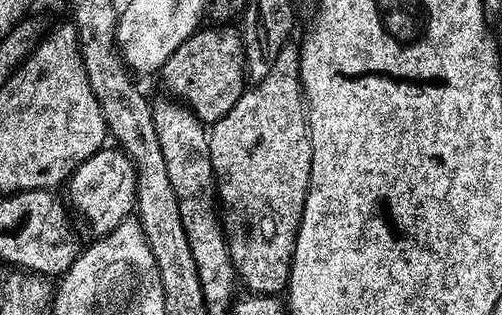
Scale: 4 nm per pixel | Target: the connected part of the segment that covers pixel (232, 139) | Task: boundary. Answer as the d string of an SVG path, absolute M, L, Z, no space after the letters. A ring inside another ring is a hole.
M295 44L283 46L281 52L277 52L277 61L273 63L273 69L269 72L269 76L265 76L265 80L261 80L258 84L244 89L243 95L237 100L237 104L233 104L233 108L229 108L229 112L225 116L221 116L221 120L214 122L209 133L211 136L209 152L211 153L215 182L217 183L217 194L222 205L224 202L228 206L228 219L226 218L226 221L232 222L232 226L229 226L229 245L236 275L241 279L242 285L244 282L249 288L247 290L254 292L256 295L278 295L280 292L286 291L287 281L291 275L291 261L293 260L295 241L305 208L305 196L307 195L309 176L311 175L311 137L307 127L307 107L303 100L303 85L299 79L299 46Z

